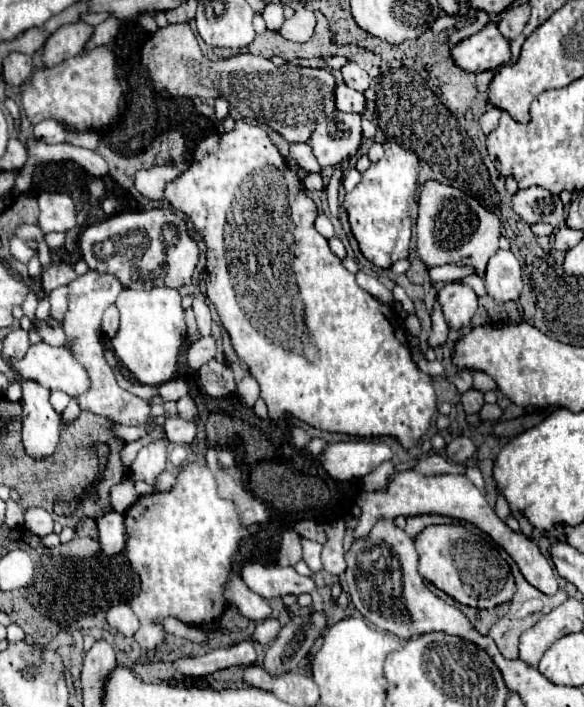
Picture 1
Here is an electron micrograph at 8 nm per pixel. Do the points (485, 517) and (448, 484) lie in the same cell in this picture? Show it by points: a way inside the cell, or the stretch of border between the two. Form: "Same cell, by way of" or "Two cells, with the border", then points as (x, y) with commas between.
Same cell, by way of (469, 500)

